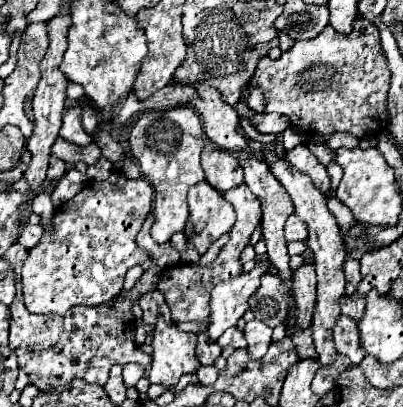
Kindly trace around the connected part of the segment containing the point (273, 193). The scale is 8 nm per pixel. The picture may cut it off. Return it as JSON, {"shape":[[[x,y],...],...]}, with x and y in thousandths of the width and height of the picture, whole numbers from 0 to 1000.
{"shape":[[[598,386],[593,400],[608,415],[608,450],[618,455],[623,474],[648,494],[648,568],[653,568],[653,582],[663,597],[663,627],[667,627],[677,656],[687,661],[687,681],[697,681],[707,705],[727,705],[712,597],[702,587],[702,548],[727,523],[727,494],[717,489],[717,474],[707,469],[707,459],[677,435],[677,425],[658,396],[638,396],[633,386]]]}

